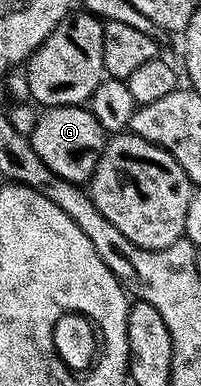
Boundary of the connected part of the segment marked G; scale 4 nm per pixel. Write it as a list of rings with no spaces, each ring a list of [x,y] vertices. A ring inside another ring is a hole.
[[[76,104],[75,106],[55,106],[44,109],[38,115],[35,126],[30,130],[28,137],[35,154],[39,154],[47,170],[51,170],[67,182],[85,186],[93,177],[101,151],[105,149],[107,133],[88,107]]]

